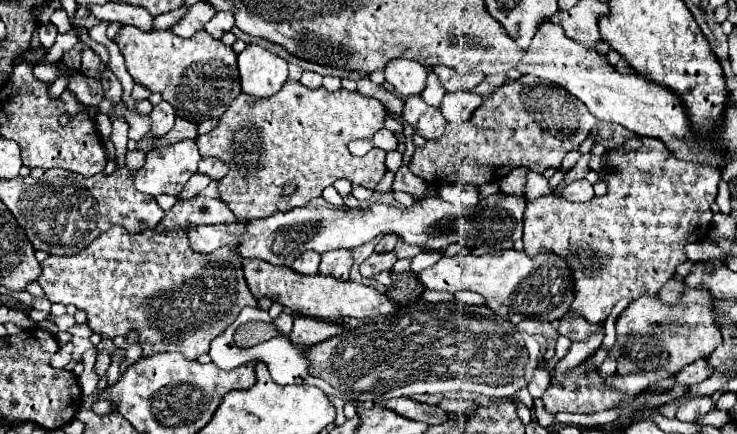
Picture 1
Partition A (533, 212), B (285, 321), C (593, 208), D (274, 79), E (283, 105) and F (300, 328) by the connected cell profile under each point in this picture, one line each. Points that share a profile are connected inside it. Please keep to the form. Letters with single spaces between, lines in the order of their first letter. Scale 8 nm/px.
A C
B
D
E
F

